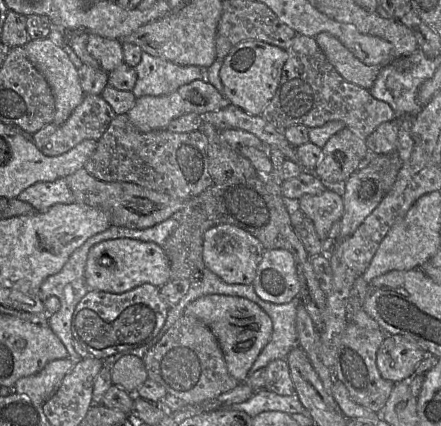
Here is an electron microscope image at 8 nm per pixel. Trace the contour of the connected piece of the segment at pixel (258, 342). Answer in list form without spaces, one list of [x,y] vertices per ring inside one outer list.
[[[218,294],[194,300],[186,306],[184,315],[194,316],[209,327],[223,352],[229,374],[239,383],[244,383],[250,368],[271,338],[273,325],[269,315],[247,298]]]

